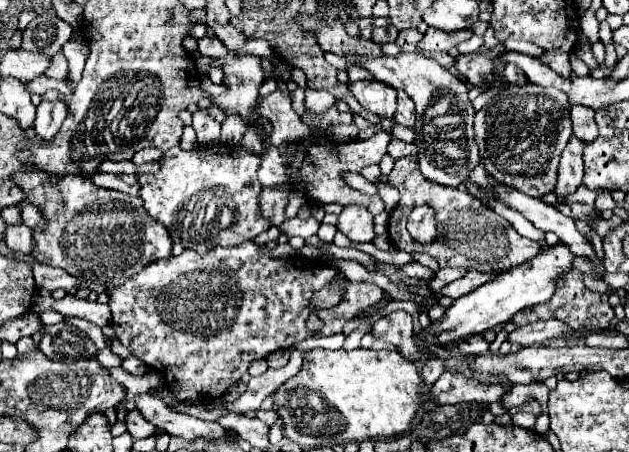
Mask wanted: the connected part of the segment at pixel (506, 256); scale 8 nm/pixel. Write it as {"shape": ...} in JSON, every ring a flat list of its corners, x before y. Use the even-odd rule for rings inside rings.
{"shape":[[413,157,397,159,393,171,381,179,401,193,401,199,389,217,389,239,397,249,403,249,407,253,427,253,441,267,463,267,467,271,481,273,509,271,513,265,529,261,539,251,537,241,521,237,509,221,487,209,477,197,457,187,445,187,427,181,419,173,417,161],[419,205,429,205,437,217,437,241,431,241,429,245,413,241,407,231,407,217]]}

